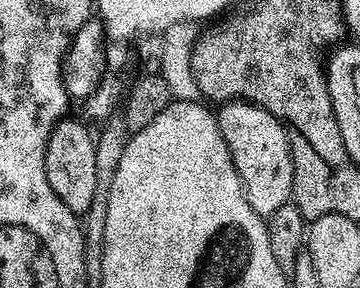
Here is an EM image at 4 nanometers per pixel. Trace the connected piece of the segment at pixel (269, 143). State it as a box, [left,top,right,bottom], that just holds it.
[217,101,294,219]

